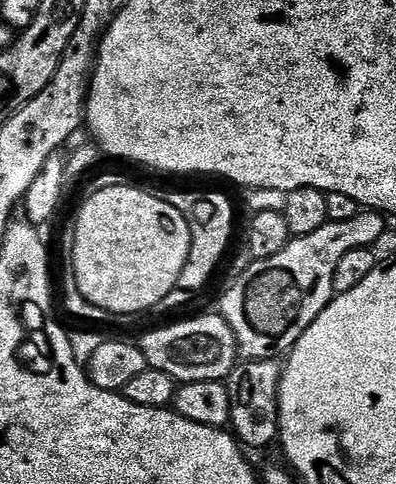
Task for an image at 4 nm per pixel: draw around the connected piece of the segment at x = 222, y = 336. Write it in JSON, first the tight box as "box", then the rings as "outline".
{"box":[138,314,238,384],"outline":[[[222,314],[201,315],[145,334],[138,340],[148,368],[165,371],[178,384],[223,381],[238,364],[236,336]]]}

